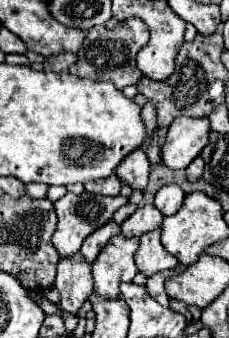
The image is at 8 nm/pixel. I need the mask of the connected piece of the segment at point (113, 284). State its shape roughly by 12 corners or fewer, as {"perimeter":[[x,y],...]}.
{"perimeter":[[110,238],[92,264],[94,290],[118,298],[138,274],[138,238]]}

